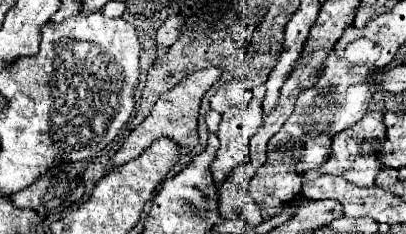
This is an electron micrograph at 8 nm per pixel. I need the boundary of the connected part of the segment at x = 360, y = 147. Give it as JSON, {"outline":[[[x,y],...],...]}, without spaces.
{"outline":[[[368,112],[366,120],[356,122],[354,126],[338,132],[332,138],[332,152],[328,156],[328,160],[318,168],[318,170],[310,170],[304,176],[322,176],[322,174],[334,174],[334,176],[342,176],[358,186],[370,188],[374,186],[374,180],[378,176],[378,172],[384,168],[384,164],[378,158],[378,148],[382,146],[386,138],[386,126],[382,122],[382,114],[380,112]]]}

